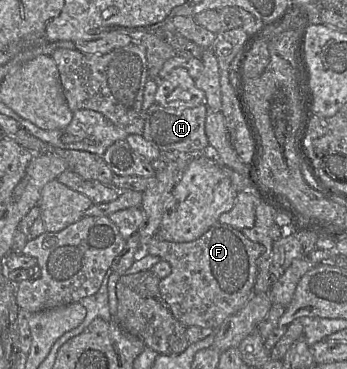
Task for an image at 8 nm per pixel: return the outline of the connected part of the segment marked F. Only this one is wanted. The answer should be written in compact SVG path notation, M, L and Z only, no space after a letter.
M216 222L200 238L190 242L170 242L154 235L144 252L171 265L171 273L160 279L159 291L172 315L186 327L217 329L254 294L257 260L265 247L249 240L241 230Z

